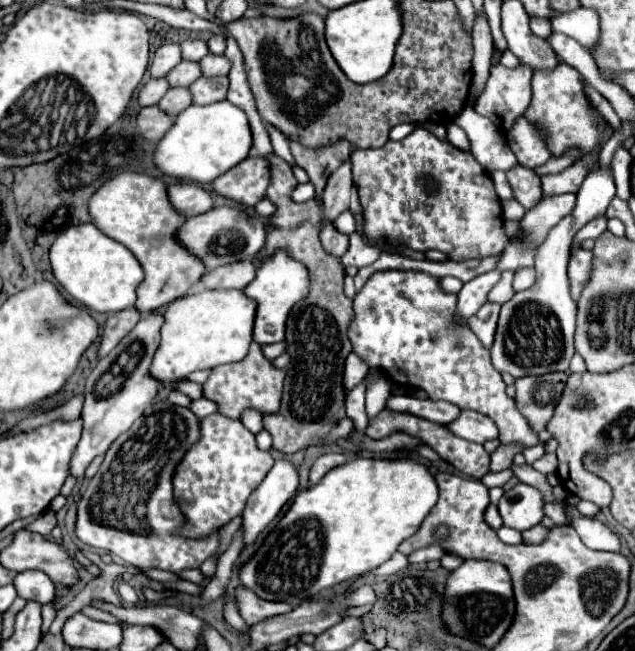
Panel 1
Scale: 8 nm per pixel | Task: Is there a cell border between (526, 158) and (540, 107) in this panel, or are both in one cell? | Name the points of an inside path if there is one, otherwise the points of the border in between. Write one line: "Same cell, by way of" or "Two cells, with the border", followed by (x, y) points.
Two cells, with the border (524, 116), (525, 119), (529, 120), (529, 123), (533, 124), (533, 127), (536, 127), (543, 134), (543, 141), (549, 148), (549, 152)

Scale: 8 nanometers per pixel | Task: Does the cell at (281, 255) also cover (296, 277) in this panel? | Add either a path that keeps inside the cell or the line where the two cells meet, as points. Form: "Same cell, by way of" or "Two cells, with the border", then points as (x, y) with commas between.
Same cell, by way of (287, 271)

